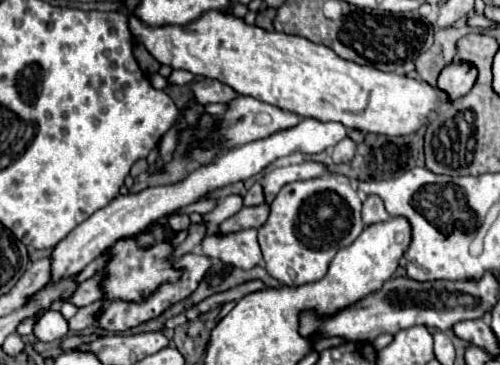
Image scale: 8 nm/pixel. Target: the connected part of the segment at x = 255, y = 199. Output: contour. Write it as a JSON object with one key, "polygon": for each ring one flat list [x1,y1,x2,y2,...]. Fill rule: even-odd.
{"polygon":[[255,183,255,185,247,191,247,195,243,197,243,203,245,203,245,207,253,207,253,205,261,205,261,203,265,203,263,187,261,187,259,183]]}

